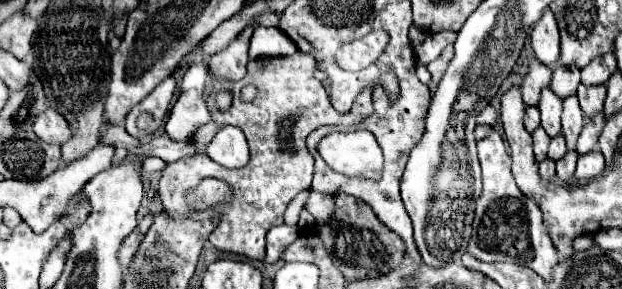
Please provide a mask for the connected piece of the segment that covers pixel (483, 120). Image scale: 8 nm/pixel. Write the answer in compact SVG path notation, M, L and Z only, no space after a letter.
M487 105L481 113L479 113L479 125L491 125L495 127L497 125L497 113L491 105Z

